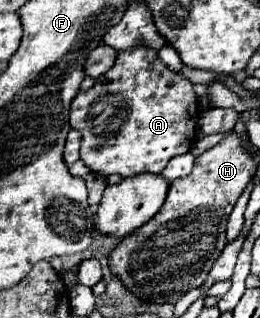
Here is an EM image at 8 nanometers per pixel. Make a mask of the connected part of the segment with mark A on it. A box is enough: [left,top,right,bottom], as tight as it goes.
[70,47,198,177]

